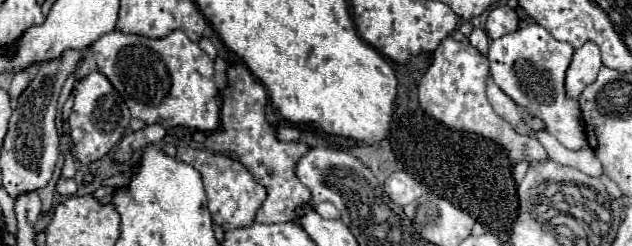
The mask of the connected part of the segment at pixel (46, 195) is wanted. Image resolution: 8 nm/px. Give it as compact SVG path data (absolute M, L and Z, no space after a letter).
M64 153L60 155L58 165L56 165L56 171L54 171L52 179L48 181L48 185L38 191L38 195L40 195L40 199L42 199L42 209L44 209L44 211L50 211L50 209L52 209L52 195L54 195L54 187L56 187L56 181L58 181L58 177L60 177L62 165L64 165Z

